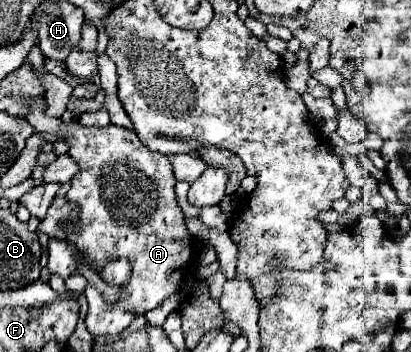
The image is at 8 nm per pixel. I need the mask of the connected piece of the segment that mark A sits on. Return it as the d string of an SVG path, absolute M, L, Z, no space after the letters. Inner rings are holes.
M28 97L28 113L24 119L40 133L54 133L62 141L68 143L68 155L78 163L80 171L72 177L72 189L68 191L68 201L76 203L80 207L80 233L68 235L68 241L74 243L86 257L86 261L94 267L102 267L108 259L120 259L126 257L132 263L132 279L128 285L124 285L124 295L118 303L108 305L104 297L98 297L98 291L94 287L86 287L84 295L90 303L90 311L86 317L86 327L92 335L118 335L124 327L130 325L130 319L138 313L146 313L160 305L168 295L172 295L182 283L186 269L196 259L196 247L194 239L188 233L188 229L182 223L182 209L176 201L174 185L176 177L172 173L172 165L166 155L154 153L148 147L142 145L142 141L136 137L132 129L108 125L108 127L82 127L76 119L70 123L64 123L62 117L50 117L46 111L46 99L44 97Z

